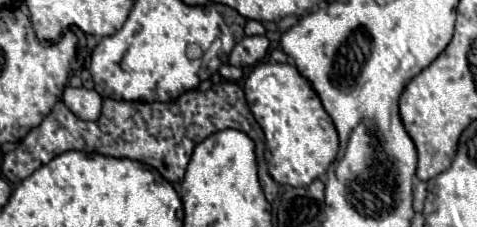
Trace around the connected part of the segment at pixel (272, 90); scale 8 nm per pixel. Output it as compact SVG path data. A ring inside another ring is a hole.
M259 63L245 79L245 97L265 133L265 159L271 177L281 185L307 187L335 161L339 139L331 117L311 83L287 63Z

